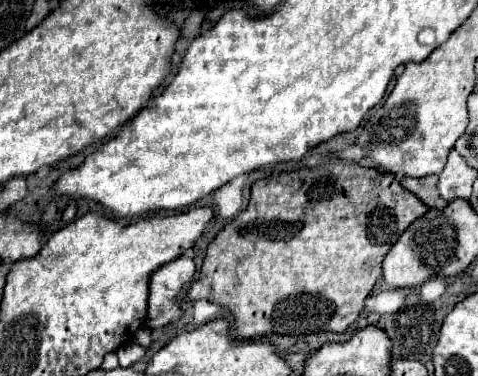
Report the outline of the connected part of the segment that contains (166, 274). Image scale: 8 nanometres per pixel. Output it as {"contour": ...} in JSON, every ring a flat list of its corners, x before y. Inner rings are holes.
{"contour":[[187,256,175,258,175,262,165,264,155,270,149,278,149,298,147,298,147,320,151,328,165,326,181,316,177,306,177,296,185,284,193,280,195,264]]}

